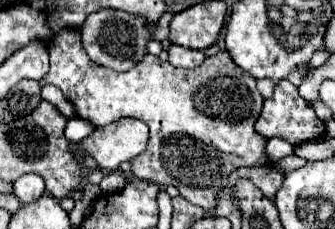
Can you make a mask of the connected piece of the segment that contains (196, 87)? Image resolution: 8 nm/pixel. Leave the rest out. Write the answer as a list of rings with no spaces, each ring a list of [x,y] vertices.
[[[61,30],[49,44],[51,68],[41,84],[55,84],[69,102],[73,102],[79,118],[103,126],[119,118],[137,118],[149,126],[151,138],[147,150],[131,160],[131,174],[135,178],[155,182],[161,186],[175,186],[179,194],[205,210],[215,208],[215,198],[227,188],[227,176],[237,168],[255,168],[269,162],[265,154],[267,138],[255,132],[255,120],[259,118],[263,96],[255,86],[255,78],[235,66],[227,50],[219,50],[215,56],[205,58],[199,68],[175,68],[169,62],[161,62],[153,54],[145,54],[143,60],[127,72],[115,72],[101,68],[89,60],[81,46],[81,34],[77,30]]]

